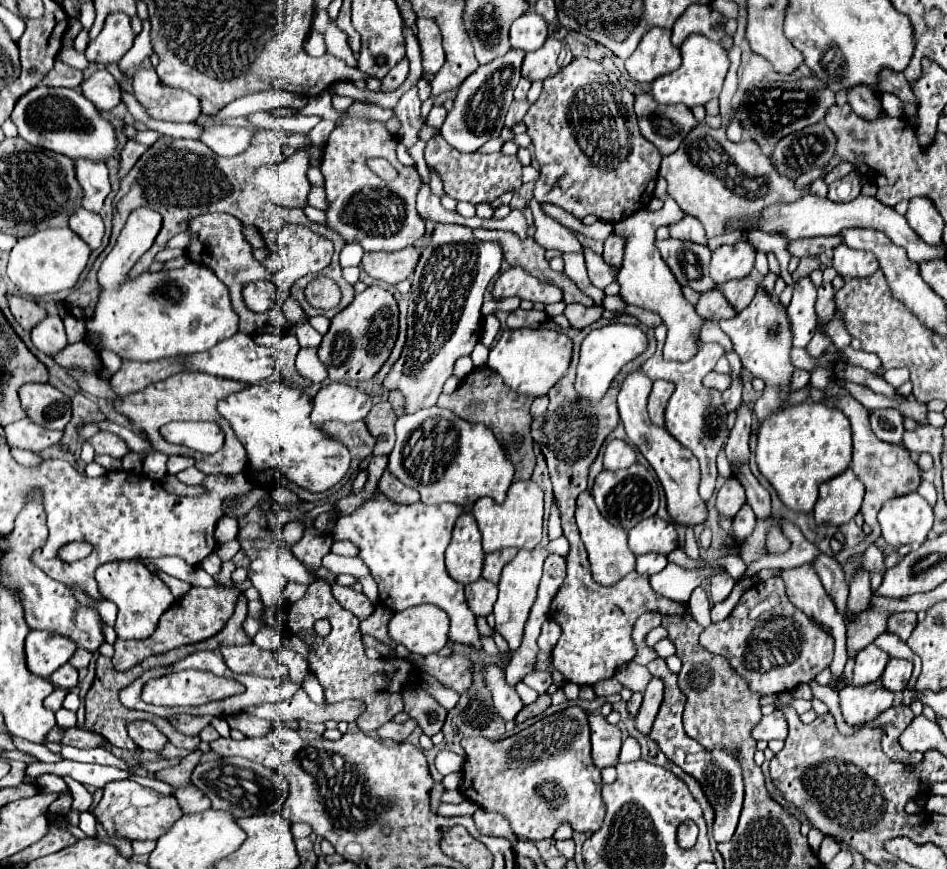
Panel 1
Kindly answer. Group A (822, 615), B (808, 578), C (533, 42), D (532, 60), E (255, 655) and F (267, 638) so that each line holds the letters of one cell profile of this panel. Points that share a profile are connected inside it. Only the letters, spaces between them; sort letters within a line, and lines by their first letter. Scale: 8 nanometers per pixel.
A B
C
D
E
F

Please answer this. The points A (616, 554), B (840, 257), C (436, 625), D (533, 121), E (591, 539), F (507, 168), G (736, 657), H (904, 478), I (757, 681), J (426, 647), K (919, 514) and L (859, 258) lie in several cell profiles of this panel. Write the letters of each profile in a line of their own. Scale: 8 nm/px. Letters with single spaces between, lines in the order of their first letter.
A E
B L
C J
D
F
G I
H
K

